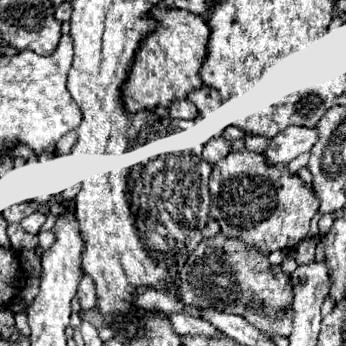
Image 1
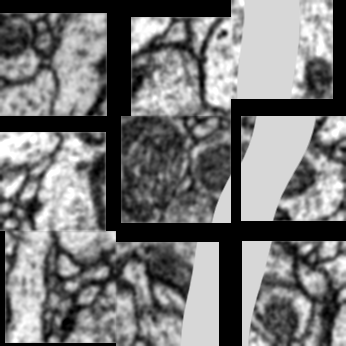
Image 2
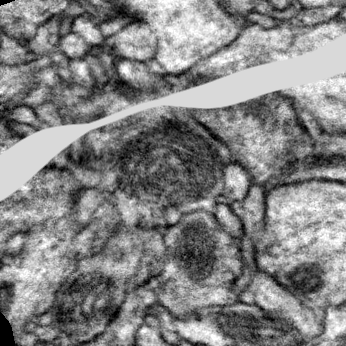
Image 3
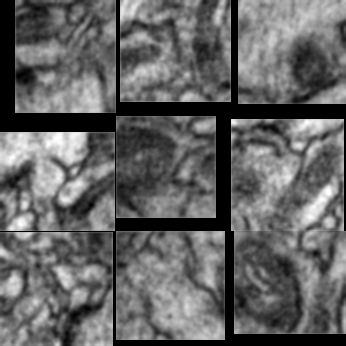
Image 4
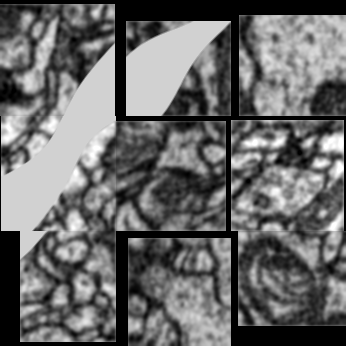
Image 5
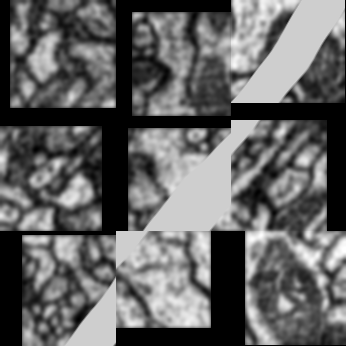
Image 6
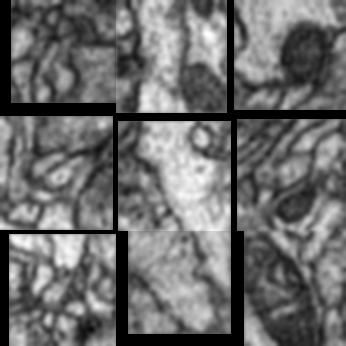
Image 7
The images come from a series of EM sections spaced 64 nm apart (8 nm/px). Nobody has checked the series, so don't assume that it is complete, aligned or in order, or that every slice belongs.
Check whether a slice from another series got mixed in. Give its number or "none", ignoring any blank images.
none

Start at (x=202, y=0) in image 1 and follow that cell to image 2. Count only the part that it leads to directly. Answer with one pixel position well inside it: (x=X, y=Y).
(x=179, y=34)

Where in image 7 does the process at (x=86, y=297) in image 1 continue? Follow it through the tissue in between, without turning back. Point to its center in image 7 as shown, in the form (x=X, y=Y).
(x=107, y=289)

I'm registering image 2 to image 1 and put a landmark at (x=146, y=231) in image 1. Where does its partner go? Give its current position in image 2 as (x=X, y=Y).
(x=131, y=203)

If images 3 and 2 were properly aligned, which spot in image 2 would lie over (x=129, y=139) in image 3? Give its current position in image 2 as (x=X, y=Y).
(x=98, y=217)

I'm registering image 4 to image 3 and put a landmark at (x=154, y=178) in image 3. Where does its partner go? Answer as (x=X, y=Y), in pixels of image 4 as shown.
(x=149, y=180)

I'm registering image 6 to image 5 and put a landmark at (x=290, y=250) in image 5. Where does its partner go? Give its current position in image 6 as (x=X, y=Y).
(x=297, y=265)

